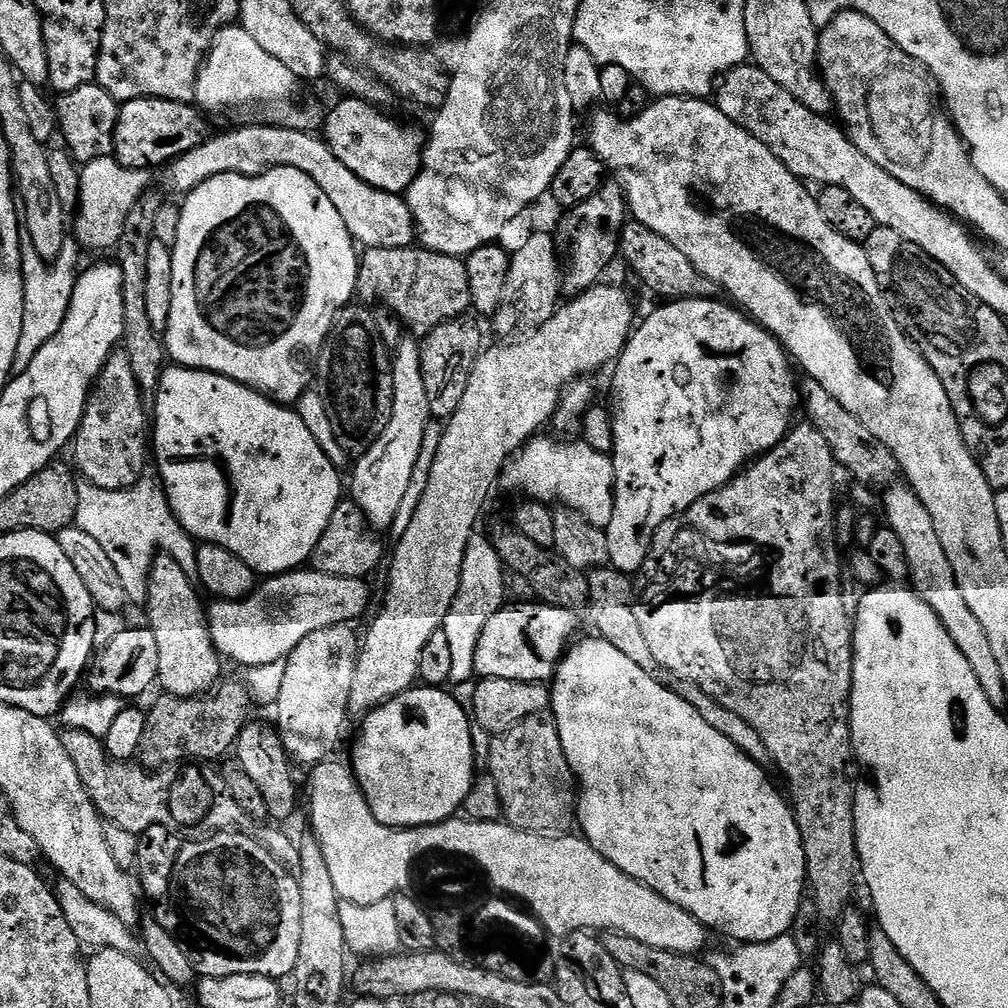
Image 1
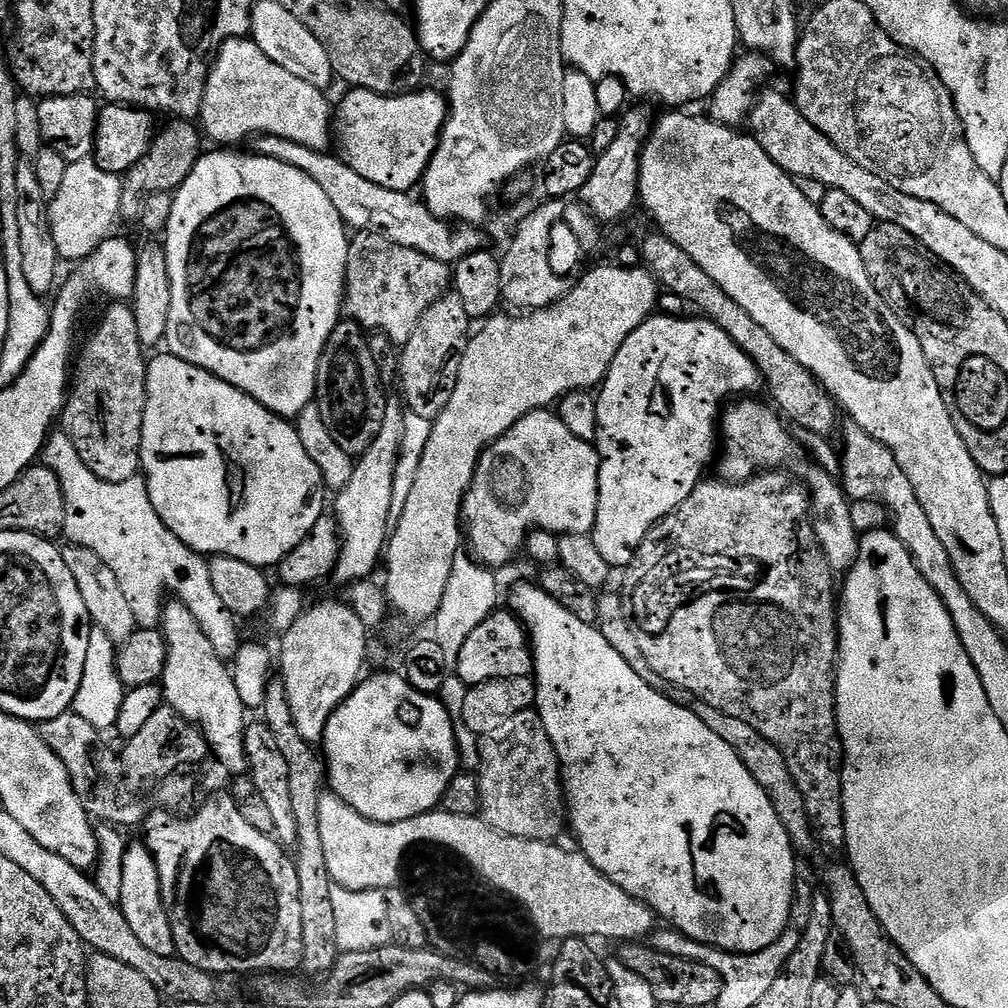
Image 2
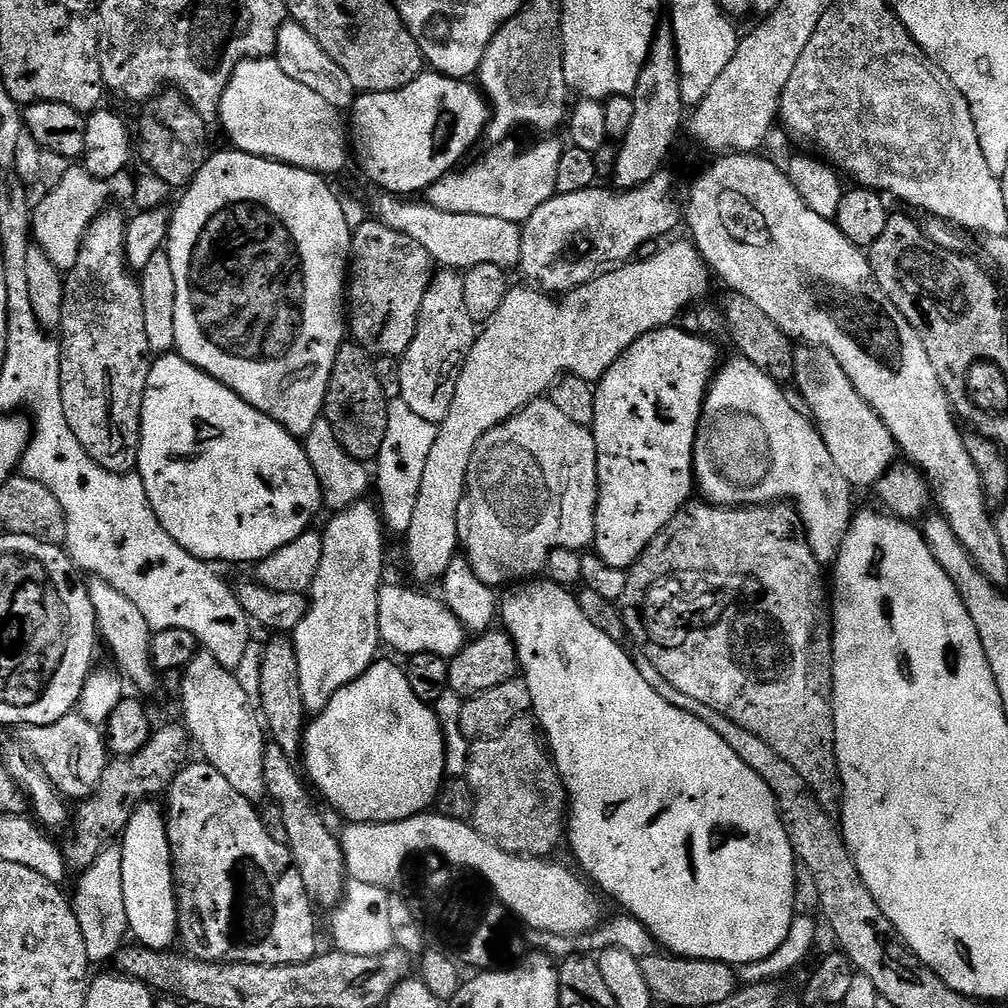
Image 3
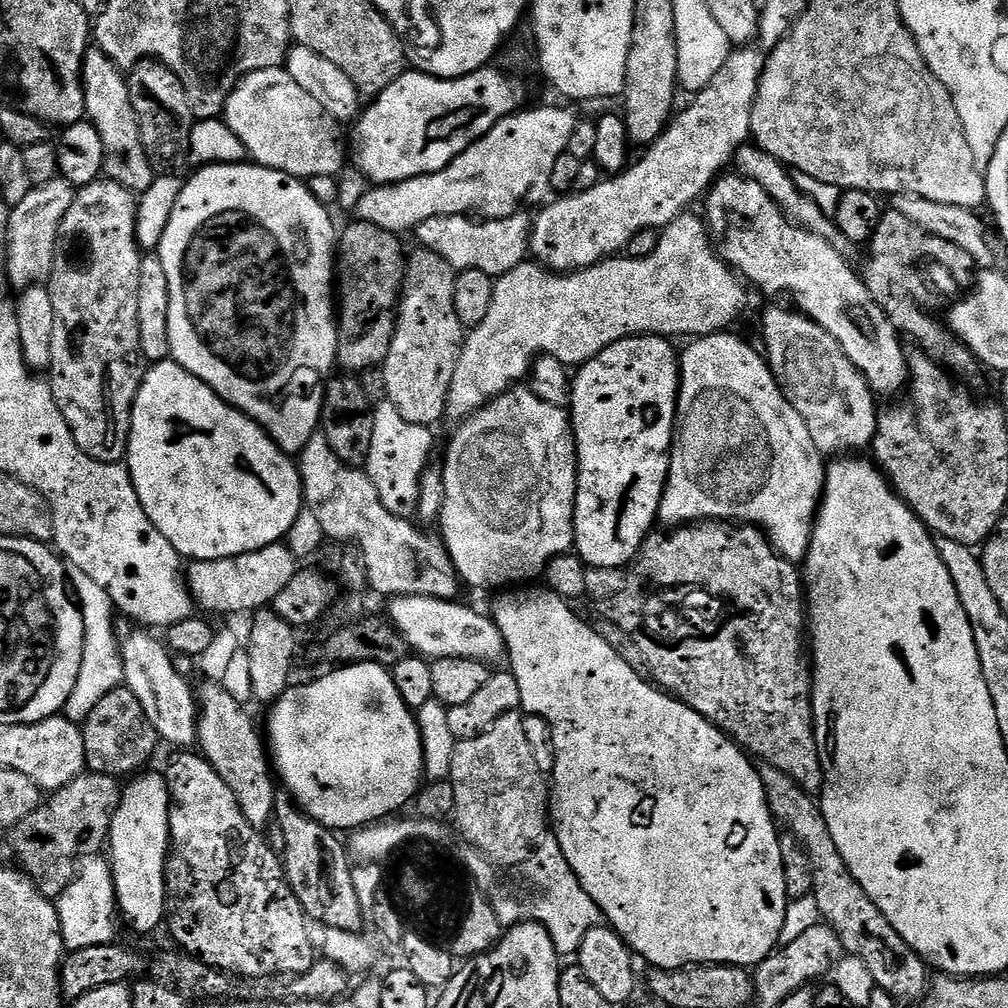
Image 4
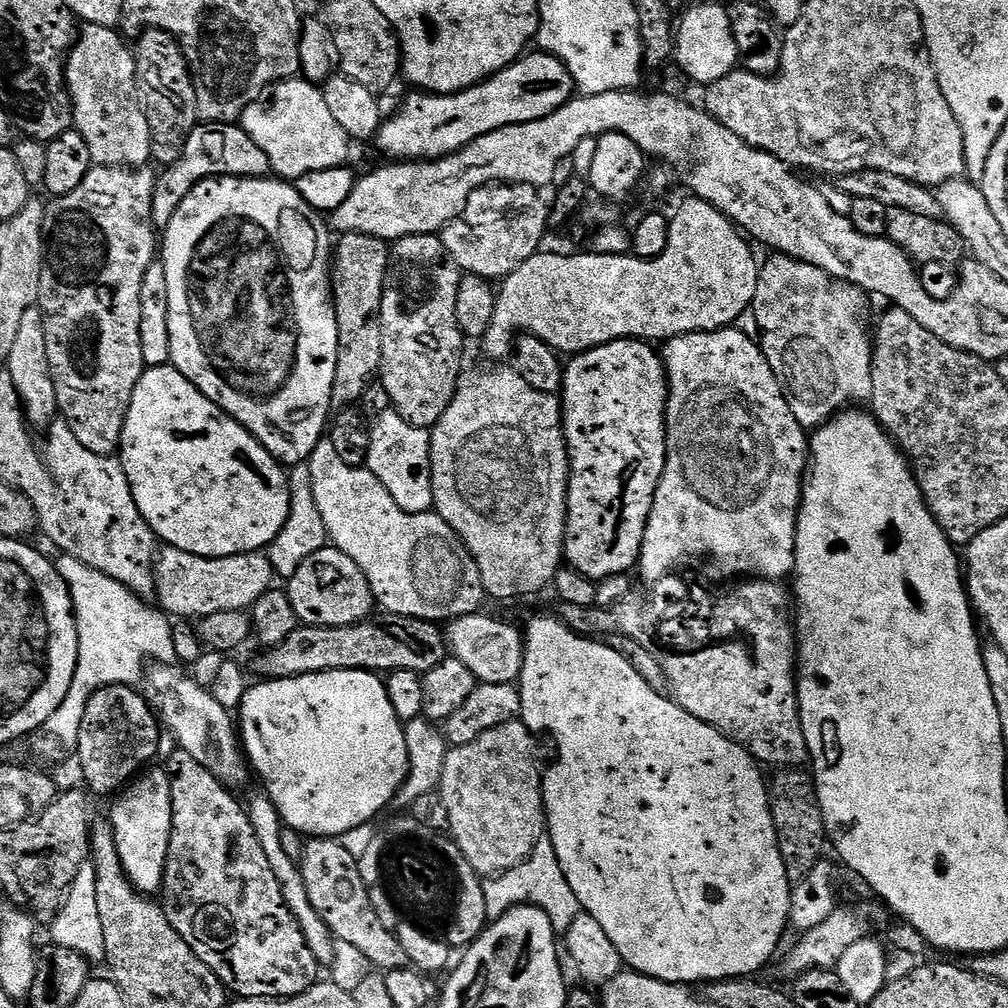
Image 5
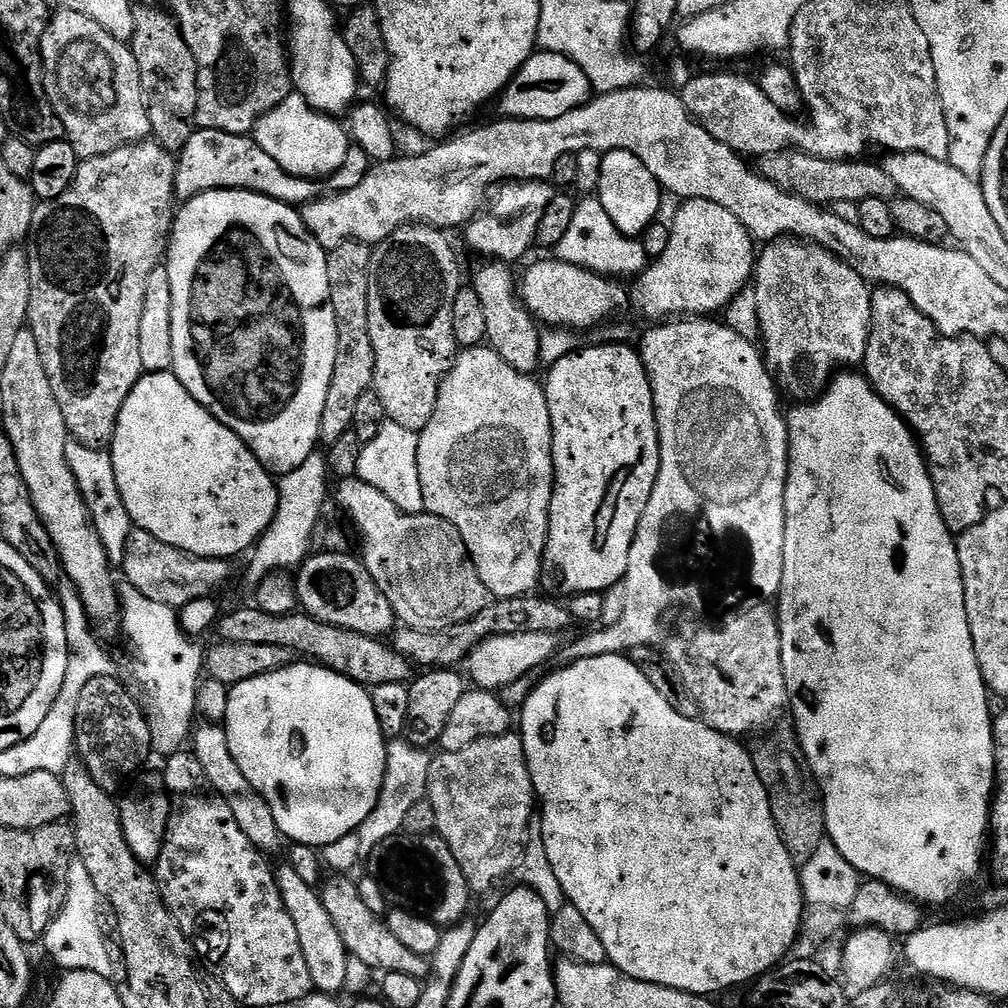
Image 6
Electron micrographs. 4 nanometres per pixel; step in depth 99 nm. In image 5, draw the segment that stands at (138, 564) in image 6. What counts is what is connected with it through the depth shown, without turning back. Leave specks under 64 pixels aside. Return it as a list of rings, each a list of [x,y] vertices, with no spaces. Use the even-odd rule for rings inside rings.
[[[165,545],[157,553],[153,568],[159,607],[167,615],[180,620],[199,620],[223,610],[251,609],[256,600],[273,587],[272,580],[276,578],[271,562],[261,551],[226,558],[202,558]]]

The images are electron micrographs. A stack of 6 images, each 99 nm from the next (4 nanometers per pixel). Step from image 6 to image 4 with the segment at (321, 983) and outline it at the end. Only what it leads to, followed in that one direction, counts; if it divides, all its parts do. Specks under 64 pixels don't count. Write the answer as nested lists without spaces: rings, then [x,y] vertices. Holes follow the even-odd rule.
[[[207,683],[198,688],[196,738],[199,751],[218,774],[218,778],[222,778],[226,786],[230,786],[238,802],[238,810],[242,810],[246,822],[250,822],[250,826],[258,830],[264,830],[267,824],[273,823],[276,815],[278,791],[274,768],[266,751],[265,737],[261,729],[260,732],[256,729],[256,724],[248,713],[249,709],[239,704],[230,694],[226,694],[223,683]]]

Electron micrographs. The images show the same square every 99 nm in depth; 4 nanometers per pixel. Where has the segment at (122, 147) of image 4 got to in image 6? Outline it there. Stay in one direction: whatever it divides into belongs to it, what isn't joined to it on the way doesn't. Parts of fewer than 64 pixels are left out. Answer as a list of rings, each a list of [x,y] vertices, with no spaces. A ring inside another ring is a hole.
[[[57,7],[49,15],[48,25],[42,34],[40,63],[50,106],[54,106],[58,118],[62,118],[64,135],[81,160],[110,154],[124,144],[139,144],[152,136],[148,103],[144,101],[138,62],[131,47],[125,41],[114,38],[114,34],[106,34],[106,30],[102,30],[102,26],[94,22],[94,18],[78,14],[78,10]]]

